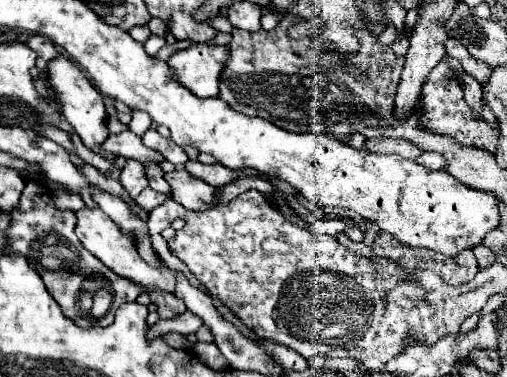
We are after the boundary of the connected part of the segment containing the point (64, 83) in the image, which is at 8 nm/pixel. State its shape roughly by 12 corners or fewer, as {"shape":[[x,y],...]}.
{"shape":[[63,55],[49,63],[61,111],[101,157],[109,137],[103,95]]}

